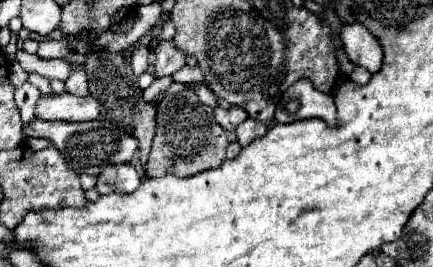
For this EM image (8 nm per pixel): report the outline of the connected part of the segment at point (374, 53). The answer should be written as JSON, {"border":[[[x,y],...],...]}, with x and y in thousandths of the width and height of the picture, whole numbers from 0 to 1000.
{"border":[[[804,86],[790,101],[785,139],[794,154],[794,191],[813,236],[845,251],[855,273],[868,273],[882,251],[882,169],[841,94]]]}

